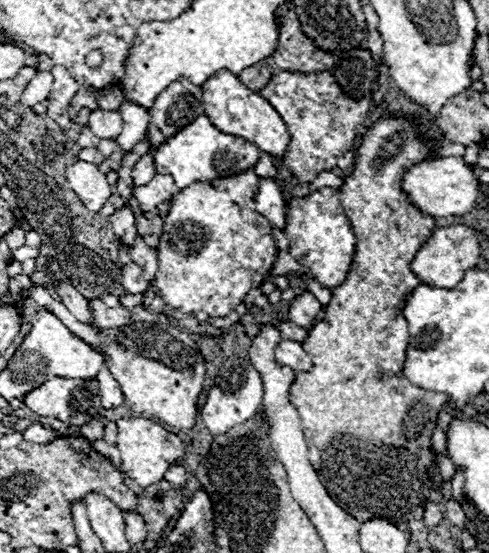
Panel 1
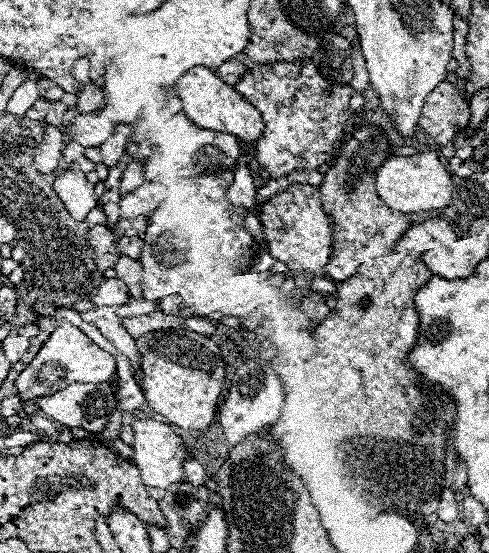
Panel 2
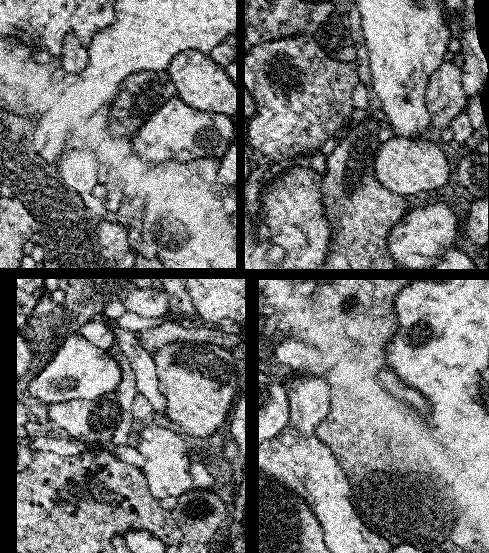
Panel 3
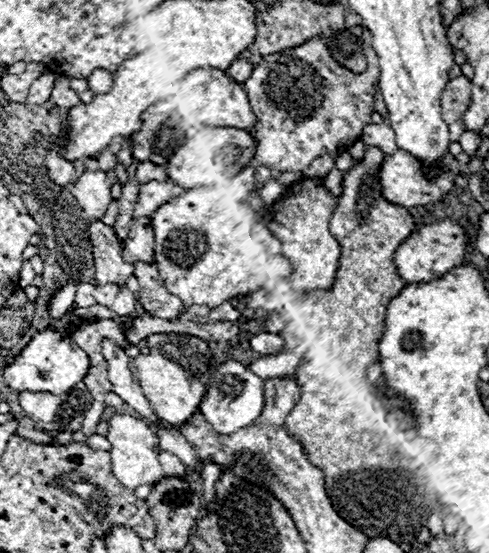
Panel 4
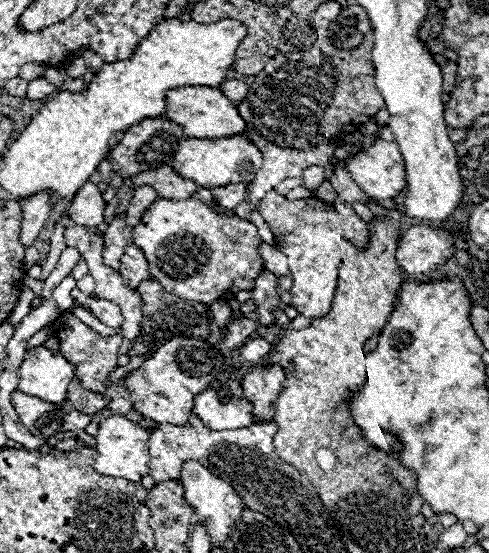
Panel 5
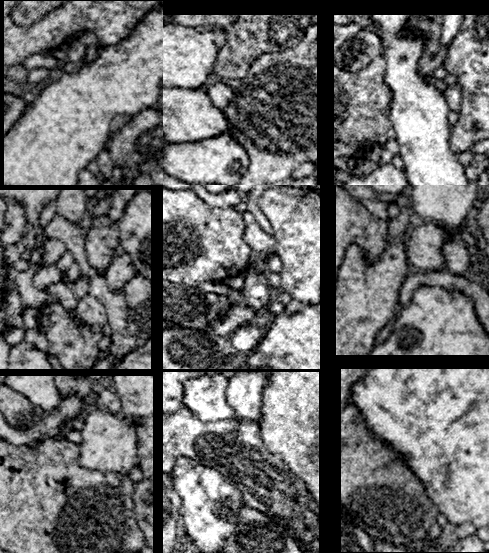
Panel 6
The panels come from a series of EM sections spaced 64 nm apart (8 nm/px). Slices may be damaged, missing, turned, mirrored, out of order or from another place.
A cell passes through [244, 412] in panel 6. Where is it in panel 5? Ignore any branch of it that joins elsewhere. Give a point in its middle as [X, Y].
[263, 386]

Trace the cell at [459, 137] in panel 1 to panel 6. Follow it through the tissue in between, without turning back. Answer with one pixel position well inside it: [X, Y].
[453, 94]

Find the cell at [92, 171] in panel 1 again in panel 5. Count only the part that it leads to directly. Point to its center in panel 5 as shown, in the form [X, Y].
[87, 208]

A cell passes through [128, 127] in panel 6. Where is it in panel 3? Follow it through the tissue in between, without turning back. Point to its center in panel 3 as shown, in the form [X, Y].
[144, 94]

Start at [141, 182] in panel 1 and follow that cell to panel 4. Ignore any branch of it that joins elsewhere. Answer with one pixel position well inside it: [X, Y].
[146, 173]

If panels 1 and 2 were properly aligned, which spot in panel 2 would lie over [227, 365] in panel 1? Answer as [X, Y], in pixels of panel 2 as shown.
[247, 370]

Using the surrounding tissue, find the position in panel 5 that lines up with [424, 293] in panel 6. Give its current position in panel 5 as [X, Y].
[413, 296]

